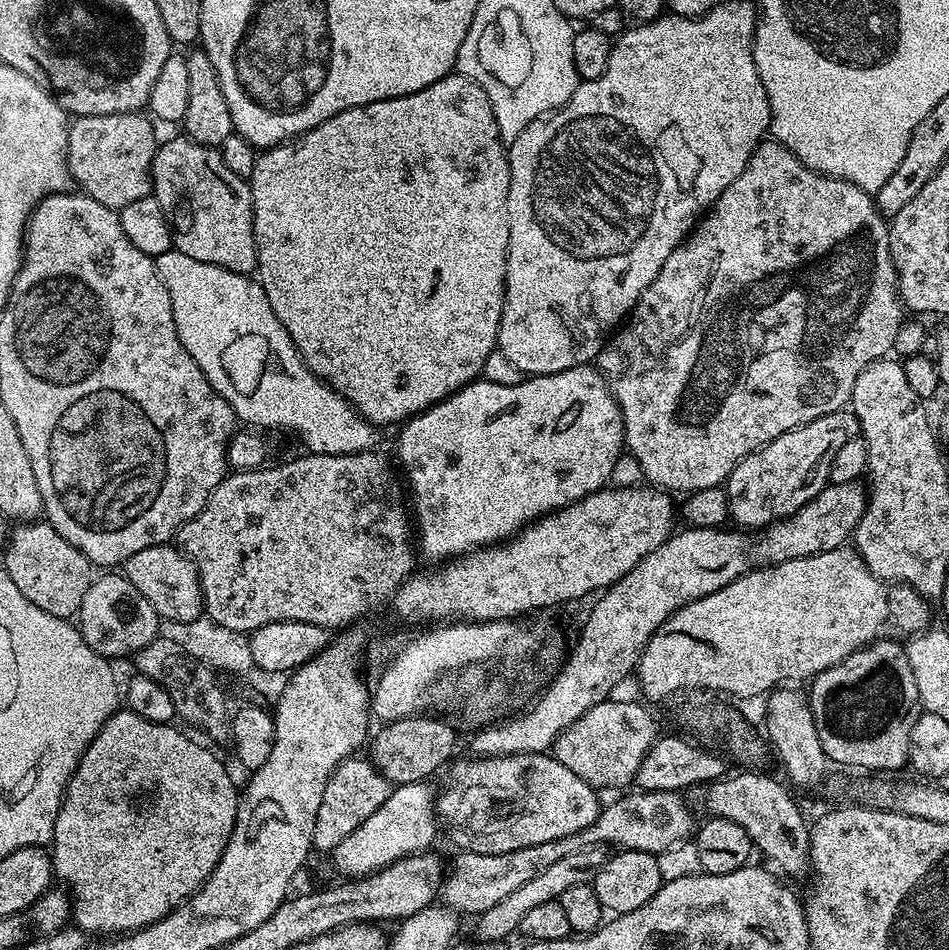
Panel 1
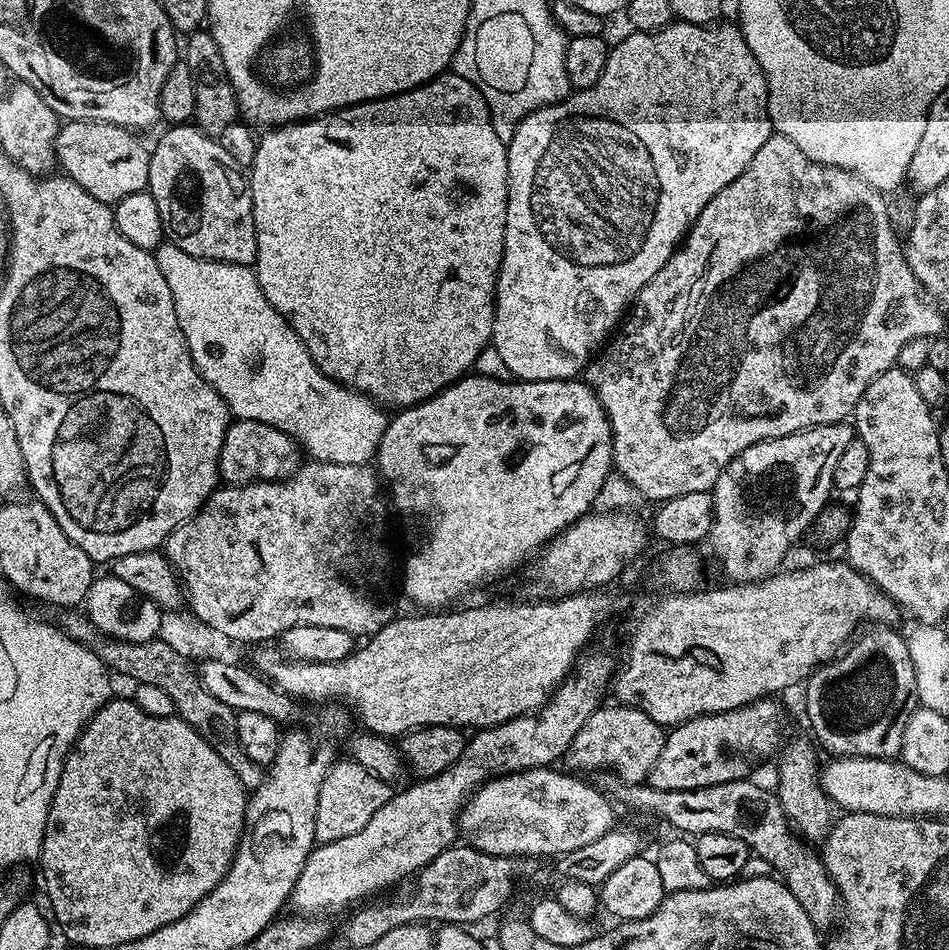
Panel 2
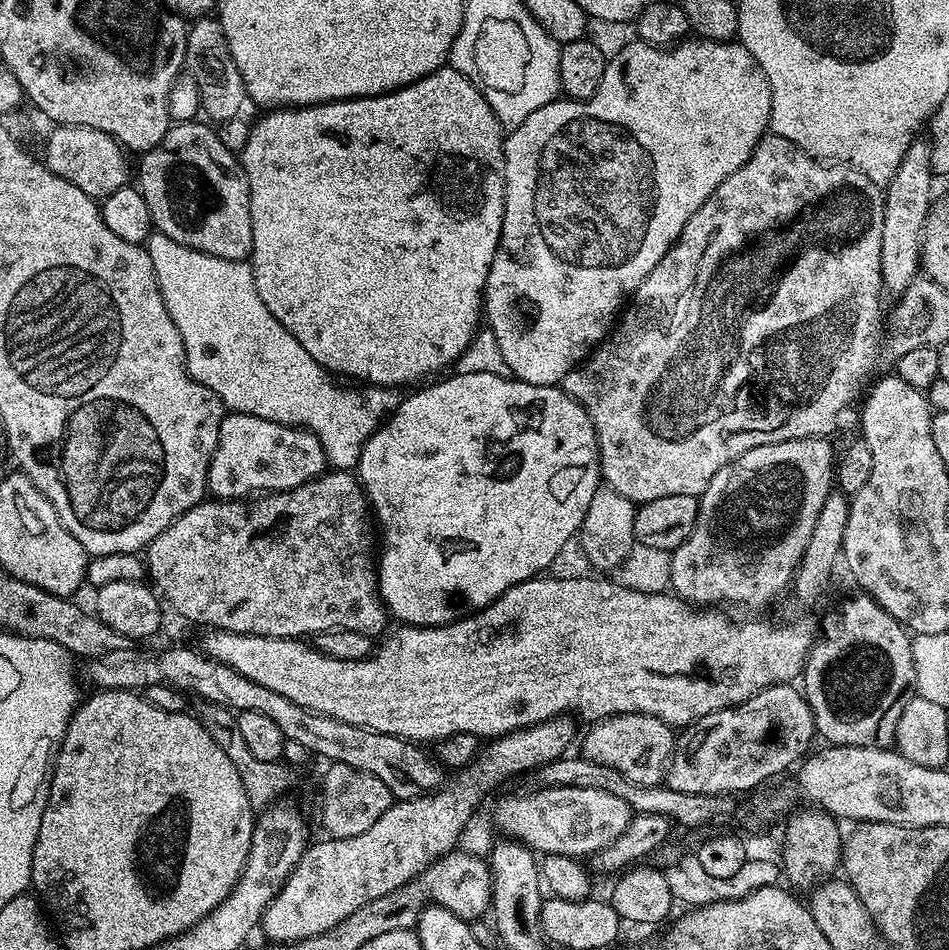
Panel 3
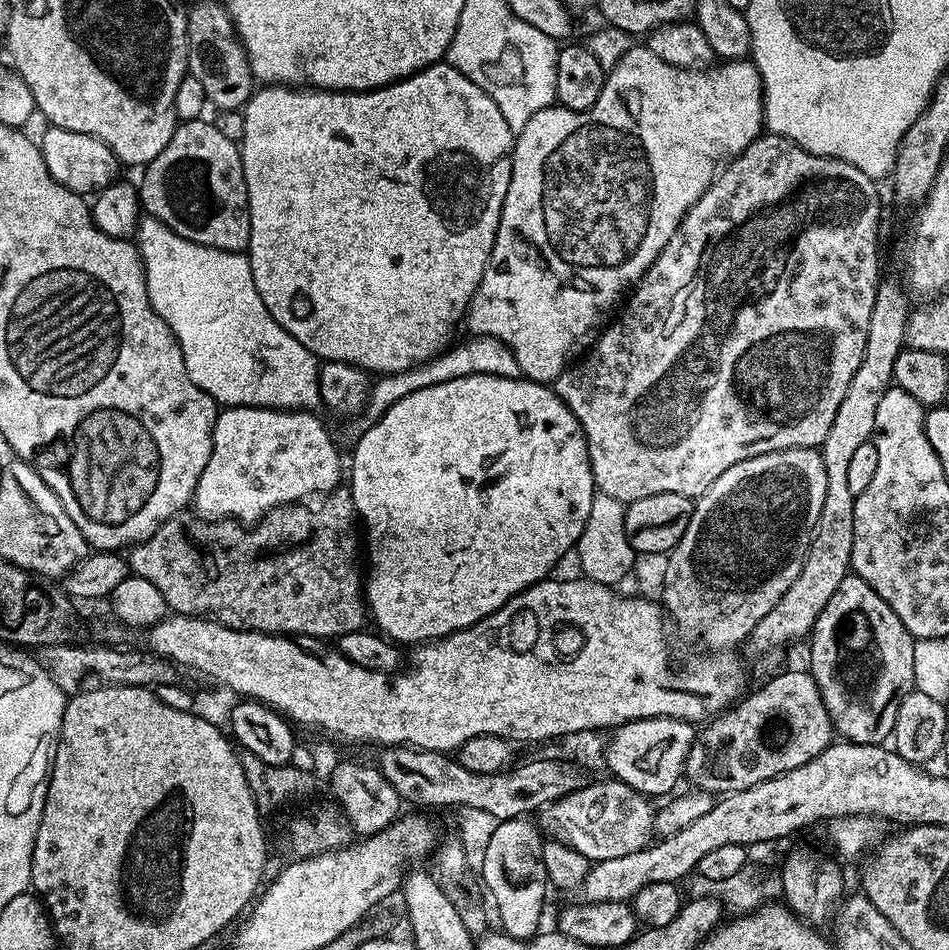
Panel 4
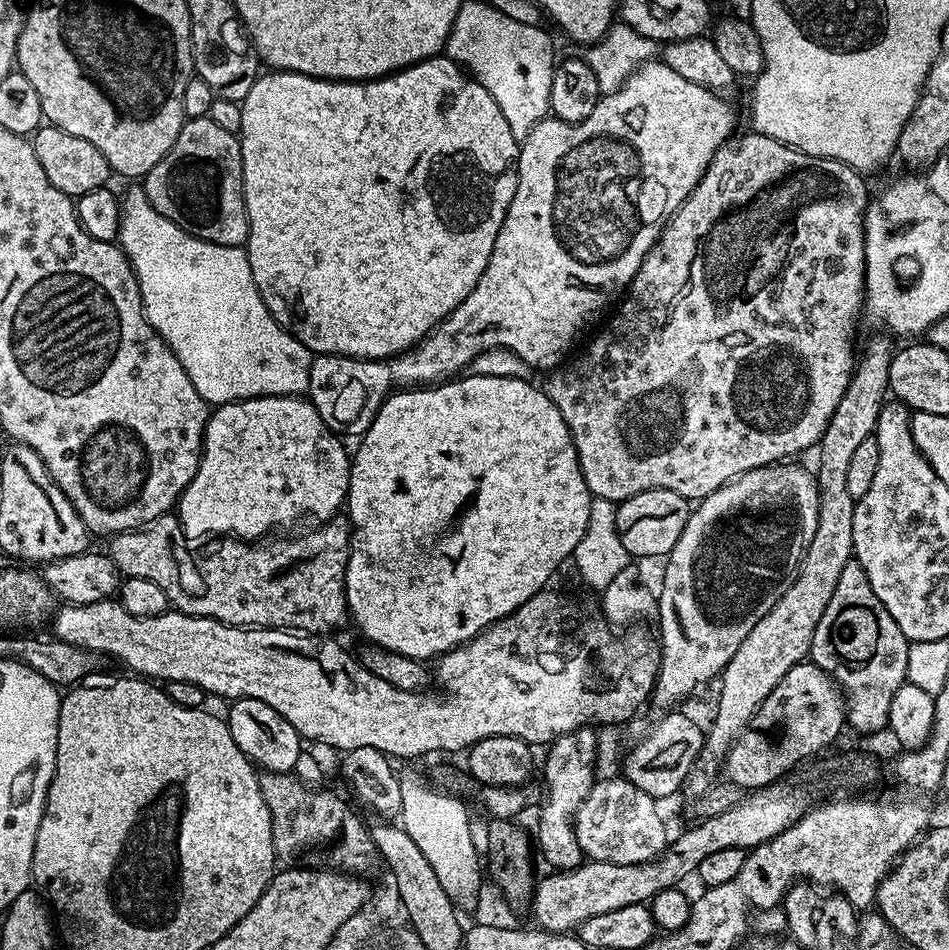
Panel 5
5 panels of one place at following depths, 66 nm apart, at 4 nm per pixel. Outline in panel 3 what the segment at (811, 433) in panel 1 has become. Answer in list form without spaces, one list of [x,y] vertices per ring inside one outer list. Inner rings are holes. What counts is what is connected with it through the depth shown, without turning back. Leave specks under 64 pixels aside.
[[[811,436],[810,438],[798,438],[797,440],[783,440],[766,446],[754,446],[754,450],[746,450],[737,460],[731,460],[726,466],[710,478],[710,486],[706,486],[699,499],[696,525],[690,530],[689,537],[676,549],[672,550],[670,562],[671,591],[681,600],[687,600],[693,606],[724,606],[729,604],[732,608],[764,608],[780,591],[791,585],[796,567],[800,564],[802,554],[810,542],[810,534],[814,530],[814,522],[818,522],[818,510],[822,510],[822,502],[826,502],[828,493],[834,488],[834,465],[837,463],[837,453],[832,453],[831,439],[823,436]]]

